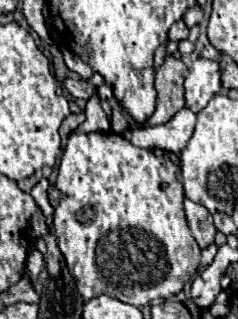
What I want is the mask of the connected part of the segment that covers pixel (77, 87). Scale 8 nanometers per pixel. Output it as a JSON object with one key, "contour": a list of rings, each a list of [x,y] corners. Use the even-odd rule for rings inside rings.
{"contour":[[[94,73],[92,76],[92,80],[78,80],[78,78],[66,78],[64,80],[64,86],[66,86],[66,90],[74,96],[74,98],[78,98],[78,100],[90,100],[90,96],[92,96],[92,92],[94,92],[94,88],[98,88],[99,86],[104,84],[103,77]]]}

